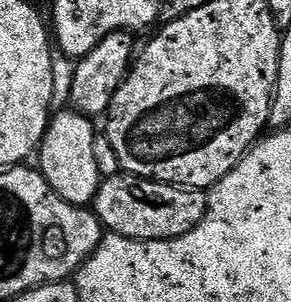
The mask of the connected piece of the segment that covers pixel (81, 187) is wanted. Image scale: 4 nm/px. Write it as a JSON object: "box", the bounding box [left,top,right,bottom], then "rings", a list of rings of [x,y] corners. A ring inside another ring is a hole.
{"box":[37,108,101,208],"rings":[[[74,108],[66,109],[60,114],[58,111],[47,123],[47,131],[43,133],[43,141],[37,151],[37,166],[57,196],[69,204],[87,208],[94,203],[101,181],[97,156],[93,156],[93,144],[97,137],[96,123]]]}

